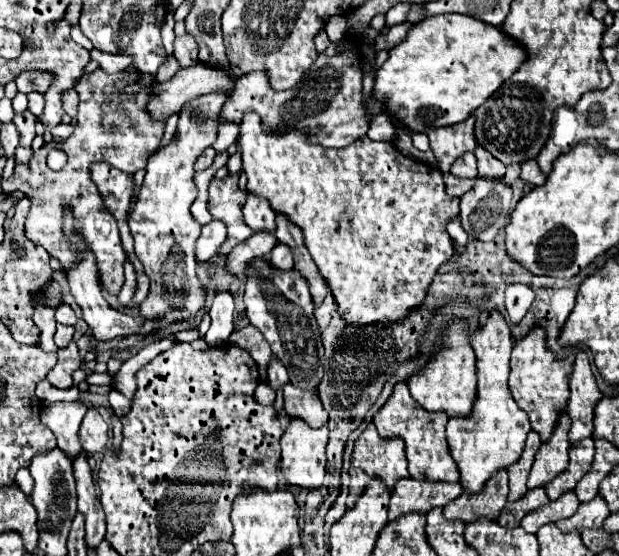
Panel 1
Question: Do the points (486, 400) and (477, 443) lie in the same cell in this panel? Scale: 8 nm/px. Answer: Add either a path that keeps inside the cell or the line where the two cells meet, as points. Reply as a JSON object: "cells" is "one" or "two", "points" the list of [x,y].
{"cells":"one","points":[[488,422]]}

